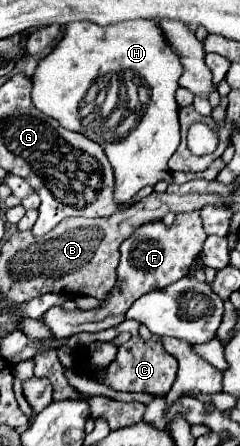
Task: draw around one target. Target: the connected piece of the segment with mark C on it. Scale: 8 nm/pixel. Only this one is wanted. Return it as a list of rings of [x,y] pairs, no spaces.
[[[133,336],[129,342],[119,346],[115,362],[111,362],[105,384],[123,390],[123,392],[153,392],[153,394],[167,394],[175,382],[177,374],[177,360],[163,348],[163,342],[159,336],[151,336],[151,340],[143,340],[139,336]]]

